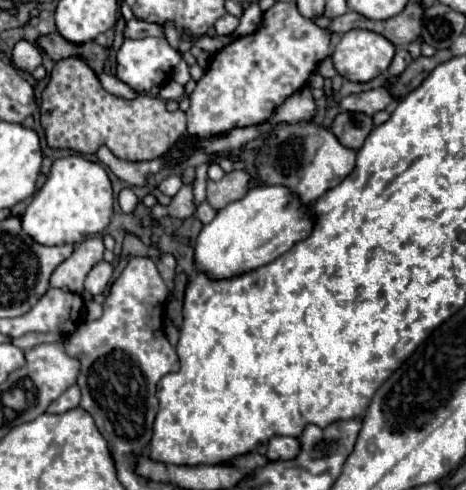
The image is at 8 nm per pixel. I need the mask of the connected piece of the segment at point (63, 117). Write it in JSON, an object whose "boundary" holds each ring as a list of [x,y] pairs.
{"boundary":[[[65,58],[53,66],[51,80],[41,94],[39,120],[47,146],[55,150],[67,148],[79,154],[95,154],[99,146],[107,146],[119,160],[129,162],[163,156],[177,136],[185,132],[185,114],[181,110],[167,112],[163,100],[145,94],[133,100],[109,94],[81,58]]]}

